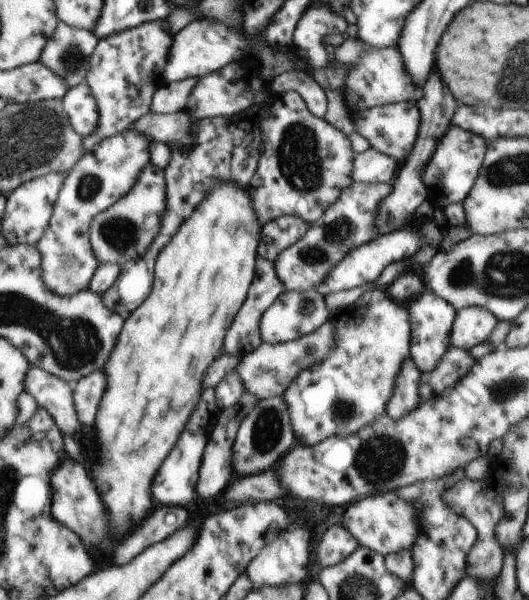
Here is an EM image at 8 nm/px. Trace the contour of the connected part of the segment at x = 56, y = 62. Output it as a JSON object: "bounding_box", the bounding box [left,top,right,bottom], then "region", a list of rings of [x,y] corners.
{"bounding_box":[39,21,98,90],"region":[[[59,21],[59,31],[54,31],[55,39],[47,42],[47,51],[39,62],[62,76],[70,90],[85,82],[89,58],[98,44],[98,37],[91,30],[76,28]]]}

